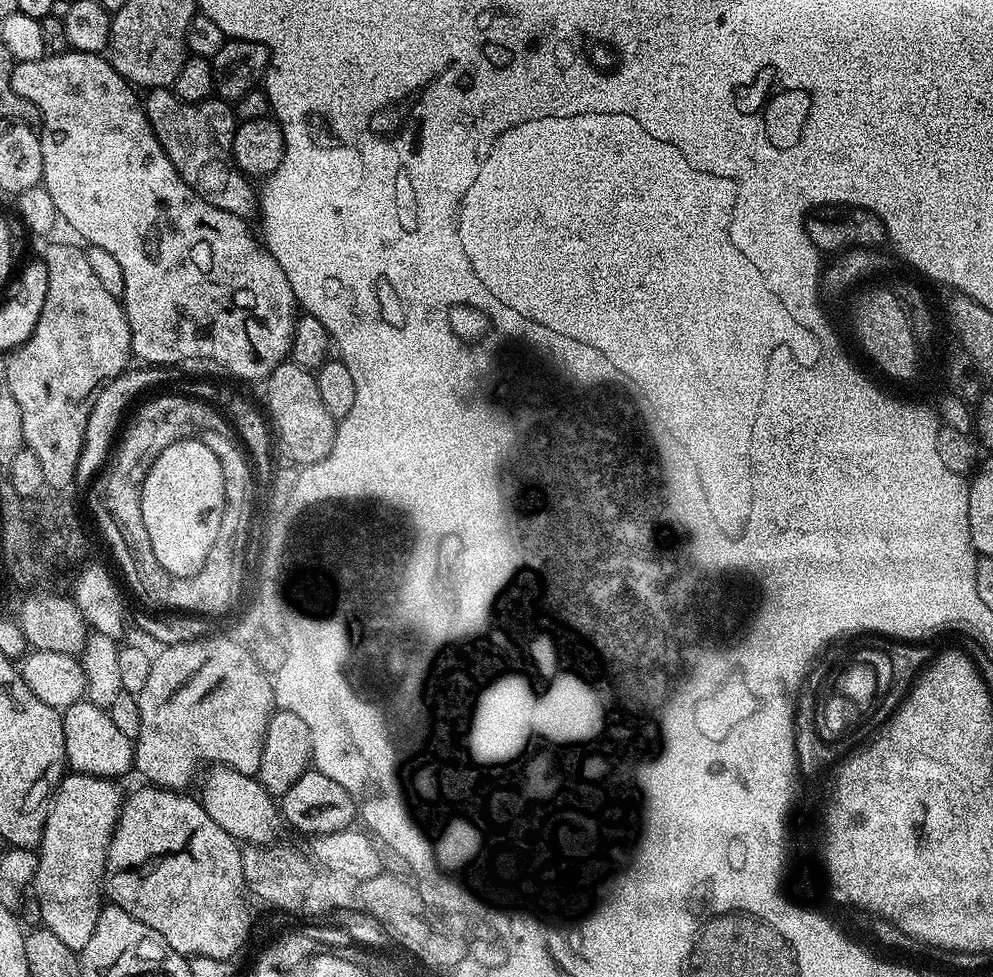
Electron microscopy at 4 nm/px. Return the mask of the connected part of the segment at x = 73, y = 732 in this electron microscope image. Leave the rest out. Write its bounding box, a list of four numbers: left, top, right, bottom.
[62,698,134,778]

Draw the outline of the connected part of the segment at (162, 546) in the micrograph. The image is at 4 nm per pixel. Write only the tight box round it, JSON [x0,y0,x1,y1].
[141,438,225,581]

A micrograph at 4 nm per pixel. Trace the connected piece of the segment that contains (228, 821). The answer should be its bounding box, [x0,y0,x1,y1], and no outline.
[200,766,280,846]

